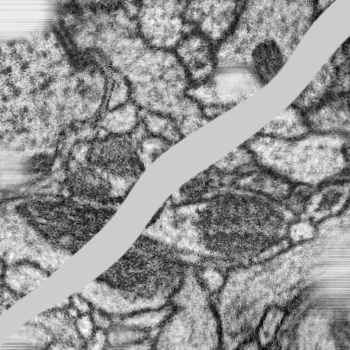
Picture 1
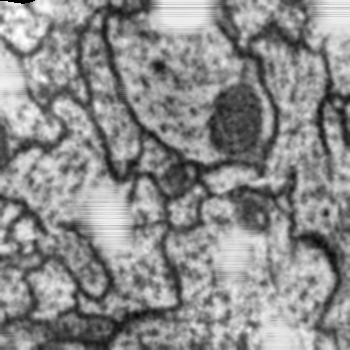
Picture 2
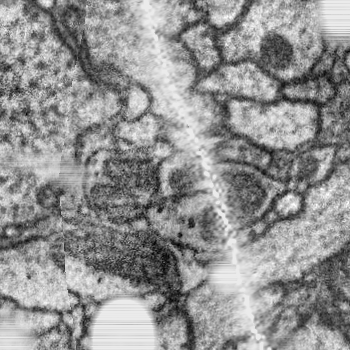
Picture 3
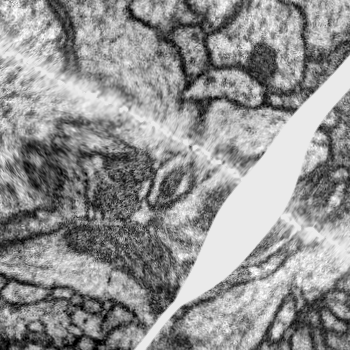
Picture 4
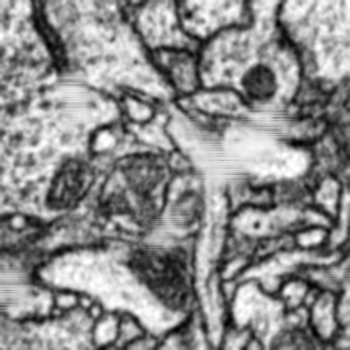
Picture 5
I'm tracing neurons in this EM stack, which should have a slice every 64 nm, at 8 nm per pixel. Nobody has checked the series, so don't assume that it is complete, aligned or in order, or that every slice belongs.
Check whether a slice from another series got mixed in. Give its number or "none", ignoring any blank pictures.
2

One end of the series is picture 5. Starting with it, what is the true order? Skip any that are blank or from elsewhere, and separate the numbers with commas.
5, 4, 3, 1

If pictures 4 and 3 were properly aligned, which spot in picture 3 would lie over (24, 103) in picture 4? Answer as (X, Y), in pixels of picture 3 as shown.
(48, 142)

